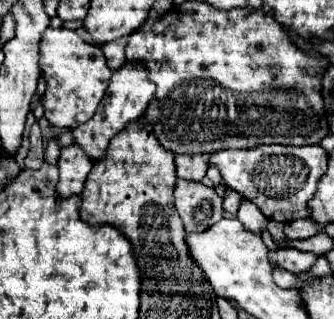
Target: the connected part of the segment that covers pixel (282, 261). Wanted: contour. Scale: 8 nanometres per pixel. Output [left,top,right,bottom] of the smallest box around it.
[270,247,316,275]

